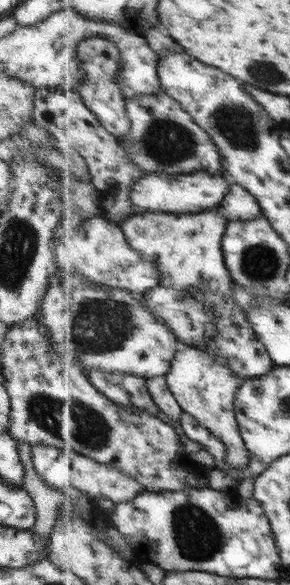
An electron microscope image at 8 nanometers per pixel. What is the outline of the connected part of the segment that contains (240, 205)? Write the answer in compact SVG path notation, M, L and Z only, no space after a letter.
M233 182L232 190L225 197L220 208L223 214L230 220L255 220L263 216L263 206L245 186Z

